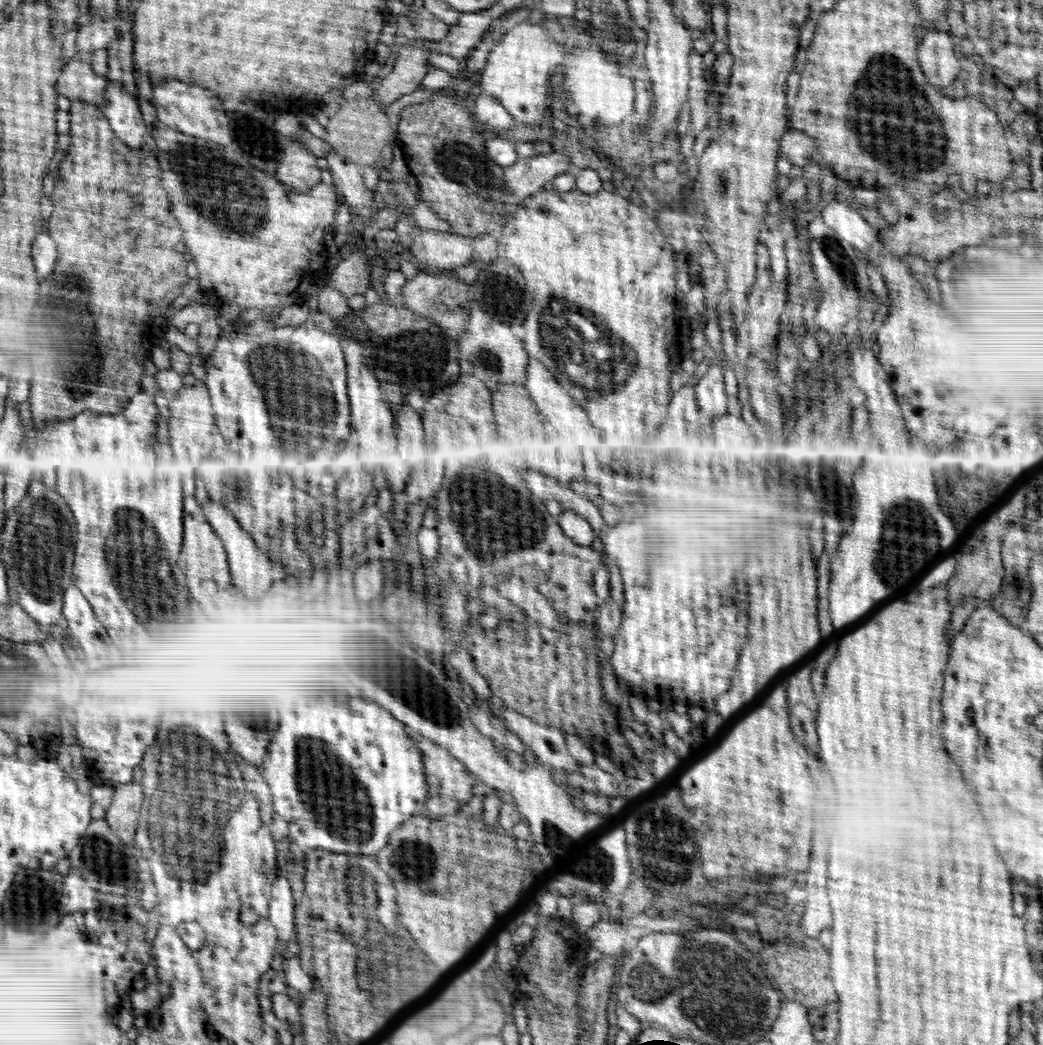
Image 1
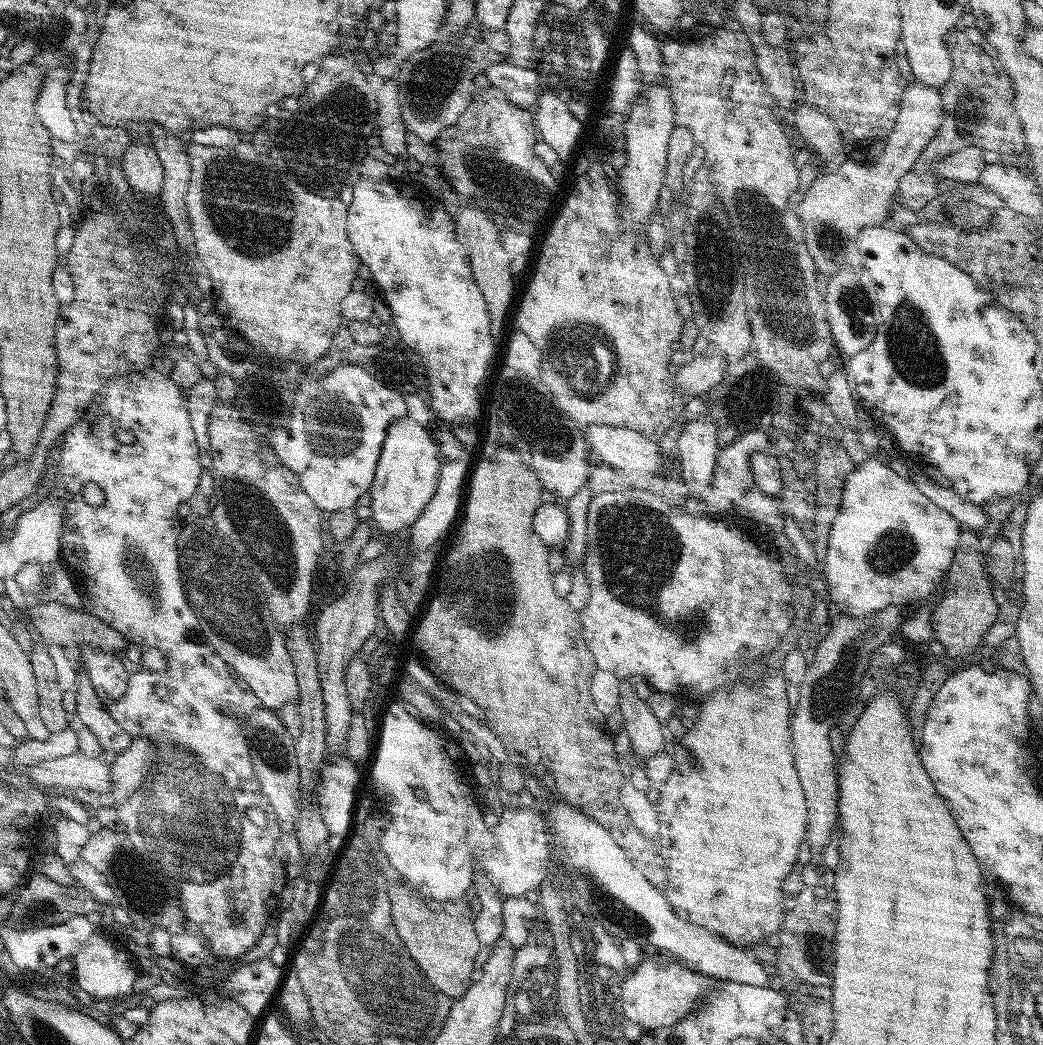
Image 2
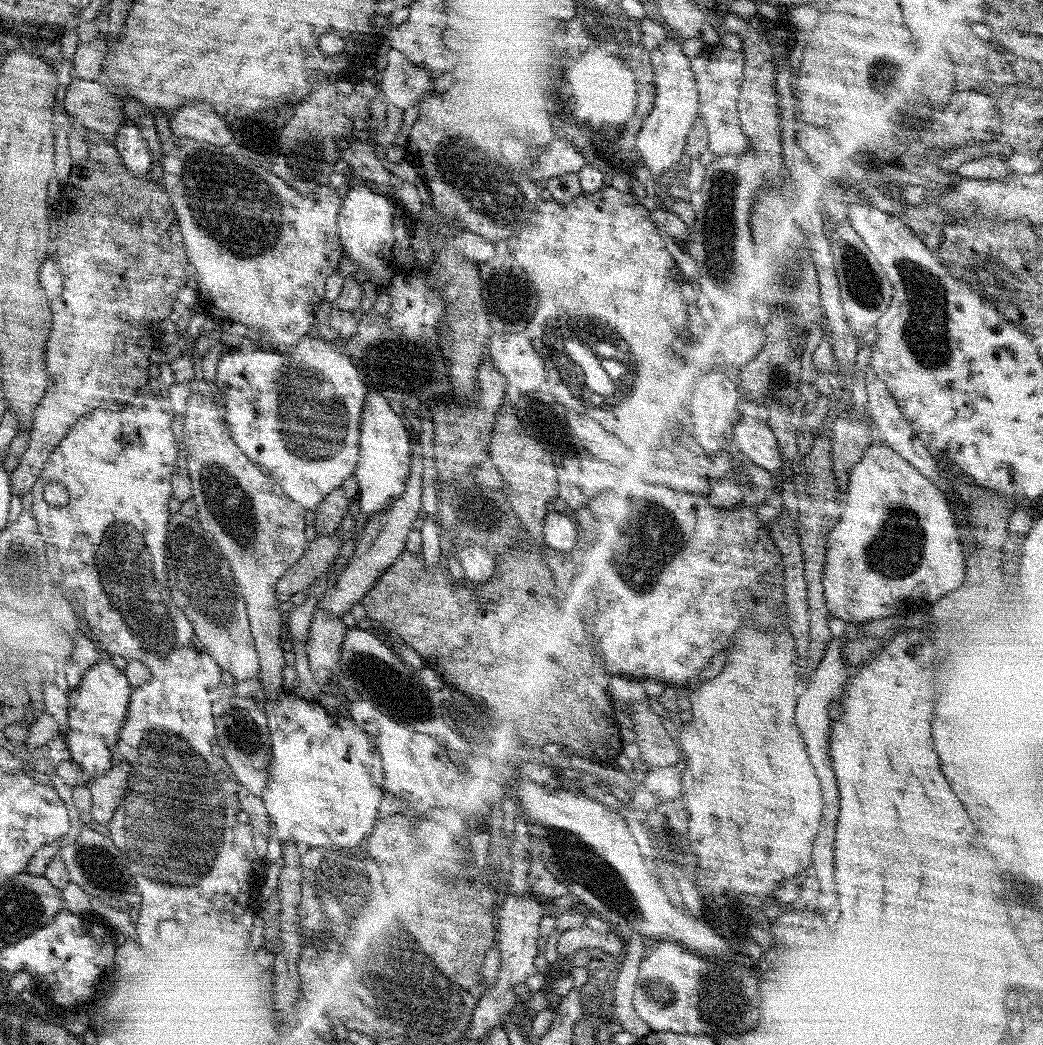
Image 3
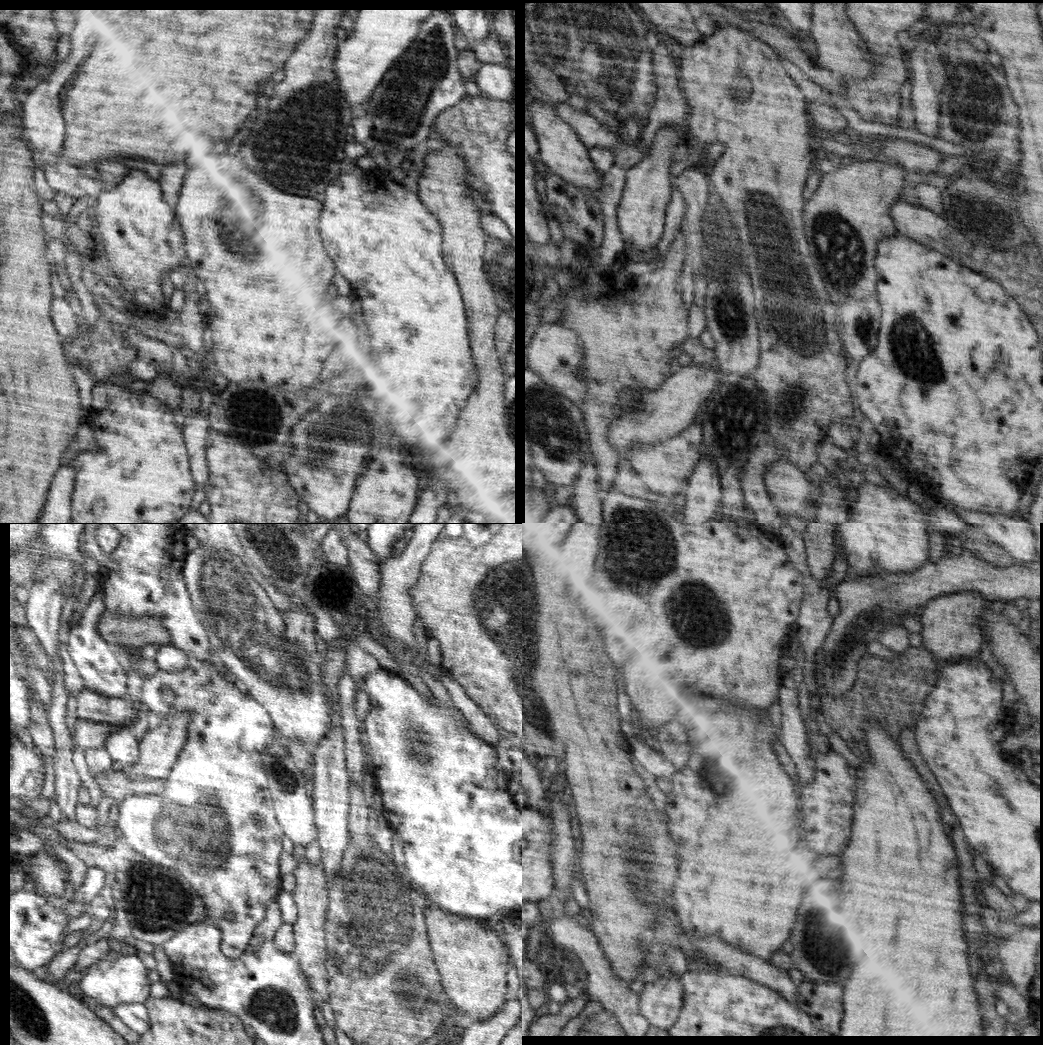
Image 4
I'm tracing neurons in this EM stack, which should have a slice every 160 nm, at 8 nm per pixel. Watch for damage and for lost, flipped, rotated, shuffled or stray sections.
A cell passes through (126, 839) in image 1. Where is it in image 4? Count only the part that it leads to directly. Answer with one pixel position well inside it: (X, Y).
(160, 747)

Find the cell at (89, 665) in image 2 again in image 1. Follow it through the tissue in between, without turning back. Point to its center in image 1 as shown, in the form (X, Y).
(118, 718)

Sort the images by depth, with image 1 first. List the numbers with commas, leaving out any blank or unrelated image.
1, 3, 2, 4

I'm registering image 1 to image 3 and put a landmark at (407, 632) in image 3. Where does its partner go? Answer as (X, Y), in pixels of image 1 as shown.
(428, 633)

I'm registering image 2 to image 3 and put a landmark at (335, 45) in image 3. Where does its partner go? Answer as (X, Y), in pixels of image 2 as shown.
(349, 42)

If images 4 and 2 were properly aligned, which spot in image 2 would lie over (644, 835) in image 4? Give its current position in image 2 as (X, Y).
(632, 834)

